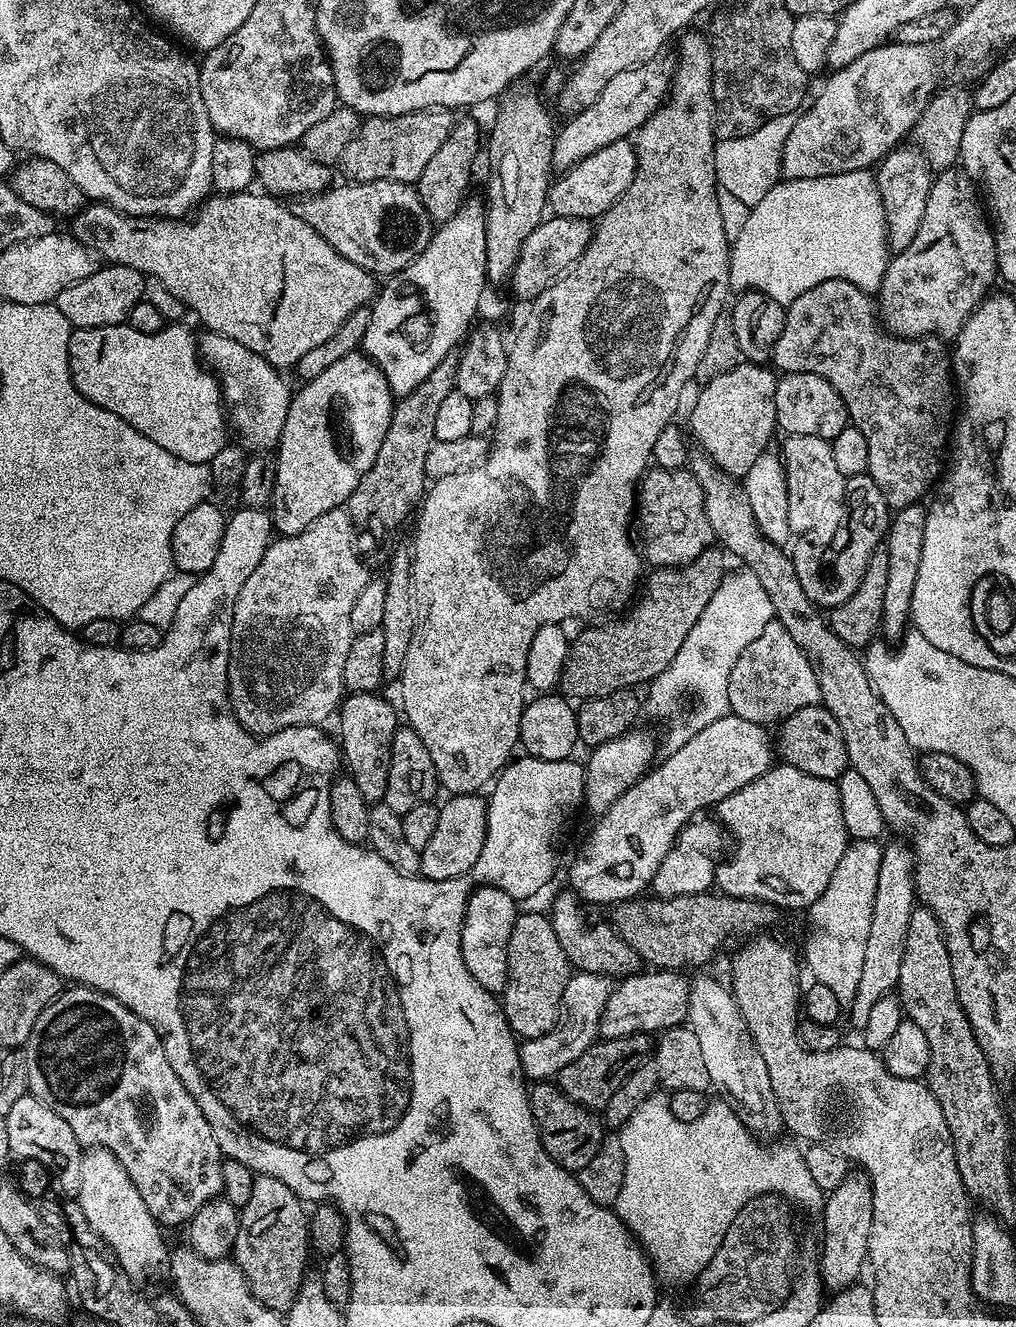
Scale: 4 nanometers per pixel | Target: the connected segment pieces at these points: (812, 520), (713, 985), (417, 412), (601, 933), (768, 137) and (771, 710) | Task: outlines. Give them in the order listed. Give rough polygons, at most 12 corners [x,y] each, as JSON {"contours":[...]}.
{"contours":[[[788,436],[790,532],[843,522],[848,481],[831,443]],[[691,977],[710,1085],[757,1137],[782,1132],[766,1062],[727,983]],[[457,357],[393,407],[374,466],[346,505],[372,536],[423,501],[434,418]],[[580,897],[553,898],[548,921],[573,969],[635,976],[640,955]],[[795,113],[716,141],[717,185],[750,208],[781,177]],[[776,619],[730,670],[731,715],[779,725],[821,703],[802,646]]]}

